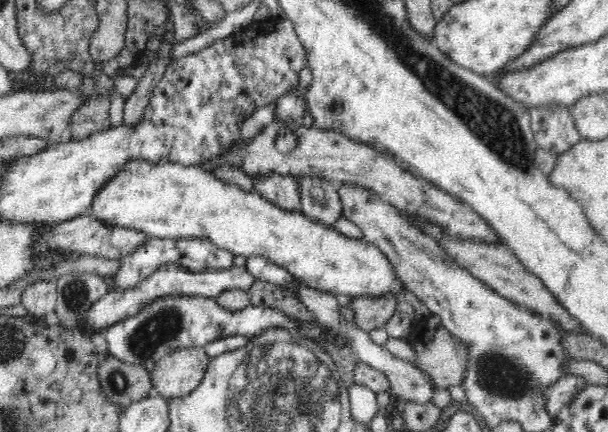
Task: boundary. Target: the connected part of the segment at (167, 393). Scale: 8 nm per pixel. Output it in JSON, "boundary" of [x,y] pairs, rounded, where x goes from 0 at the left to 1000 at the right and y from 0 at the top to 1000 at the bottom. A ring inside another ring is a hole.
{"boundary":[[[303,806],[271,822],[247,861],[253,912],[273,926],[309,917],[334,877],[344,833],[336,806]]]}

